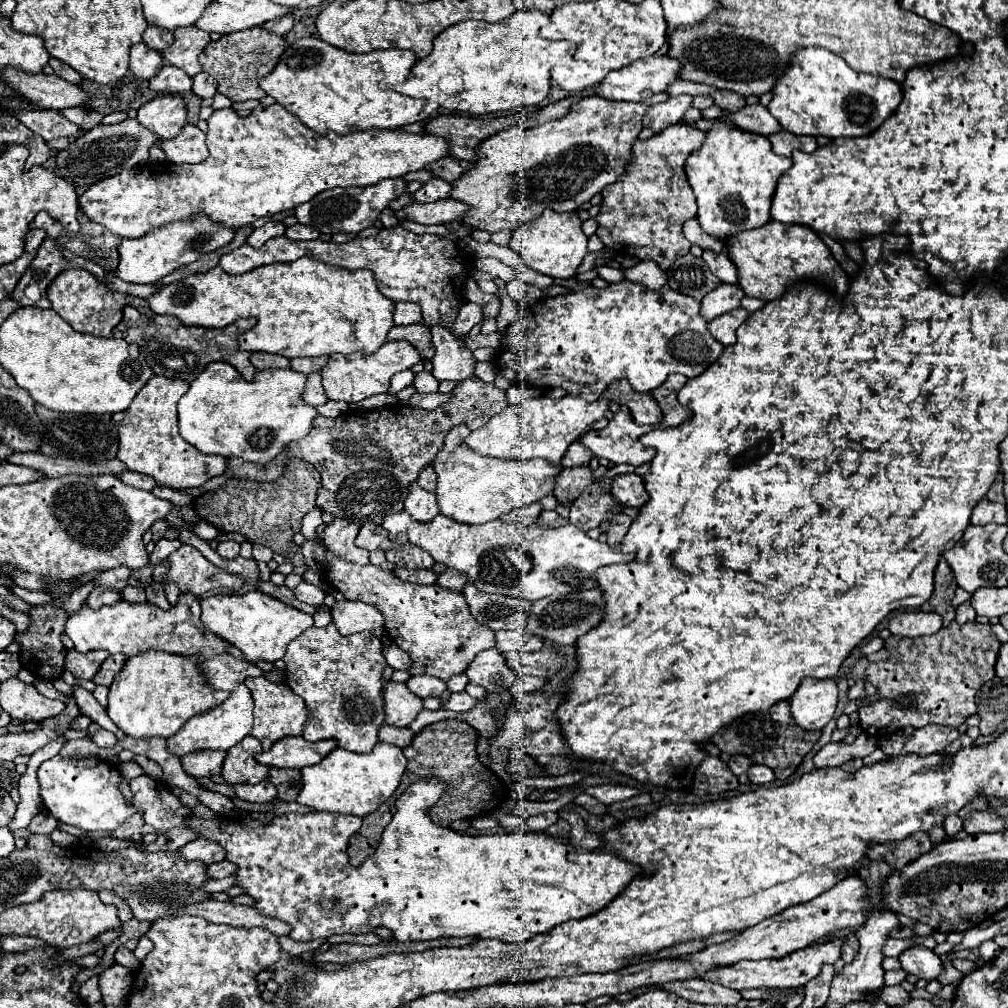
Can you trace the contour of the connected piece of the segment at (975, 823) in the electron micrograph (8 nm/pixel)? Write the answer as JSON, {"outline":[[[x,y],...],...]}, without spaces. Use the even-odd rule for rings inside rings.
{"outline":[[[987,809],[985,813],[971,813],[963,825],[967,833],[995,833],[1005,829],[1003,819],[991,809]]]}

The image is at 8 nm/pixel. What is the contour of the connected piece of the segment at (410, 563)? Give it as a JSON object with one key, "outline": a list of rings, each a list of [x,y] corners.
{"outline":[[[405,543],[397,549],[391,549],[385,553],[387,561],[393,563],[395,567],[405,567],[405,569],[431,569],[435,565],[433,557],[427,551],[421,551],[419,547],[413,547],[411,543]]]}

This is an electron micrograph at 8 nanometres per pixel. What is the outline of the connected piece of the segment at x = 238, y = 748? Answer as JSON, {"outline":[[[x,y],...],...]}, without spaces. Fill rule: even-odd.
{"outline":[[[245,737],[235,747],[227,751],[227,757],[223,761],[221,777],[229,785],[237,783],[259,783],[267,777],[269,767],[255,761],[255,753],[261,753],[261,741],[255,737]]]}

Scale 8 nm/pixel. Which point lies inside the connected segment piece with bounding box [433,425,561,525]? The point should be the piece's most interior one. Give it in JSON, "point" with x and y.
{"point":[471,489]}

